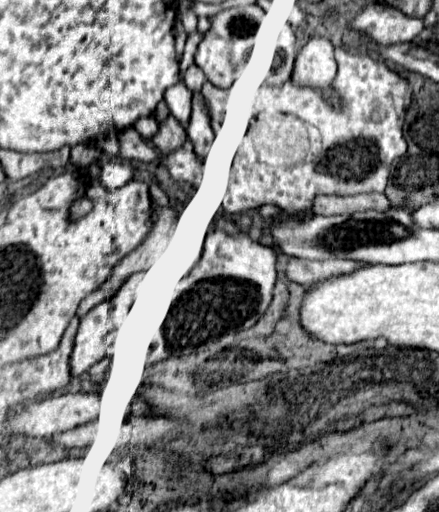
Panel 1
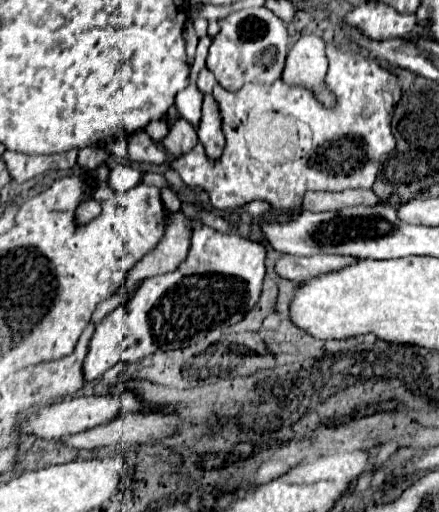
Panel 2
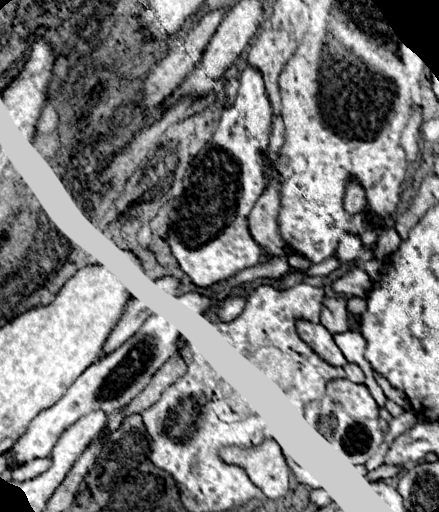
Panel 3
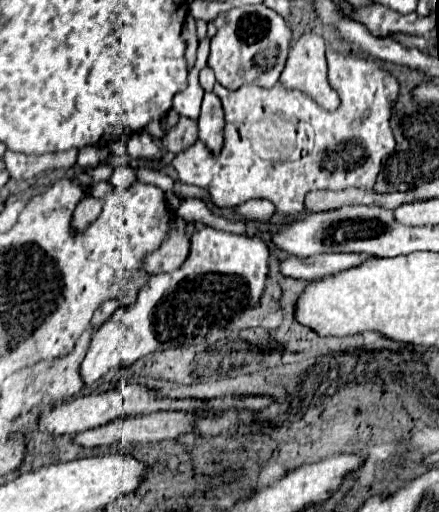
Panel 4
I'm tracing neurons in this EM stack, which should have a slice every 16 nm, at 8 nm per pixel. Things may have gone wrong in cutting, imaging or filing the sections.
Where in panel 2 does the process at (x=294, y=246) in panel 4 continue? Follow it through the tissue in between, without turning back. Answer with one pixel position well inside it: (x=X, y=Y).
(x=368, y=233)

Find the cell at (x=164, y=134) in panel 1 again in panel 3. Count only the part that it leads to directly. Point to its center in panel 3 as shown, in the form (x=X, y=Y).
(x=333, y=317)

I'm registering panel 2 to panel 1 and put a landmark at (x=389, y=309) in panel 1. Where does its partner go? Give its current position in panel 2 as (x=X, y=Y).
(x=377, y=305)

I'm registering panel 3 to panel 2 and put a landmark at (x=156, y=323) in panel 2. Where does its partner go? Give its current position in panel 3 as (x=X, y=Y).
(x=228, y=160)

